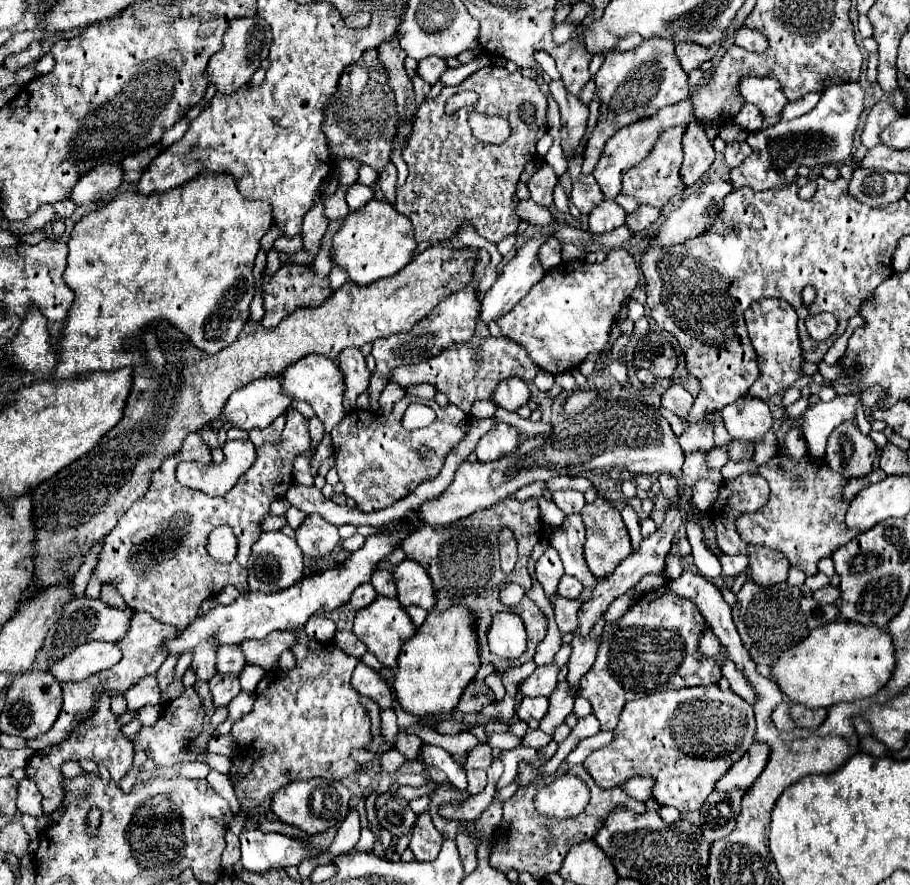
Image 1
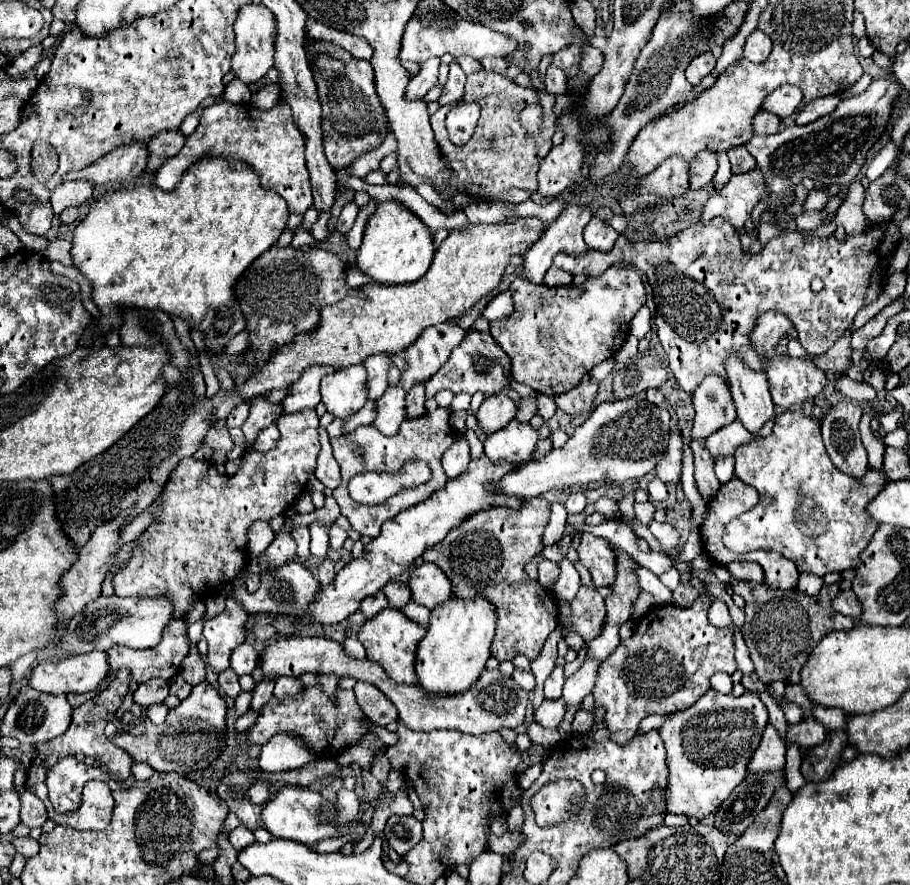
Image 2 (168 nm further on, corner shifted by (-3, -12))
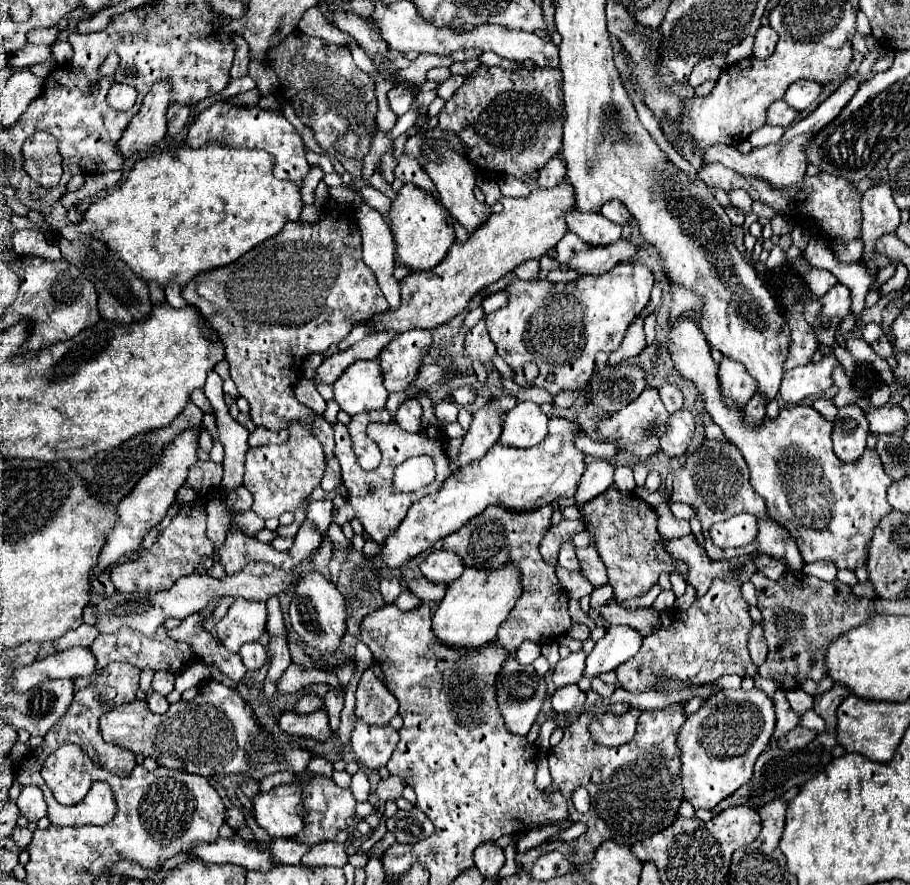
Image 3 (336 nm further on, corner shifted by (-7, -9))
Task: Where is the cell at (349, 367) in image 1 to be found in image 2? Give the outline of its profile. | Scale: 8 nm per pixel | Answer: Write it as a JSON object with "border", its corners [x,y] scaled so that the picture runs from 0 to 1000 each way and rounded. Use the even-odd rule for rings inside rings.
{"border":[[[413,400],[400,407],[400,416],[404,418],[404,450],[418,450],[426,438],[426,416],[431,414],[431,402]]]}

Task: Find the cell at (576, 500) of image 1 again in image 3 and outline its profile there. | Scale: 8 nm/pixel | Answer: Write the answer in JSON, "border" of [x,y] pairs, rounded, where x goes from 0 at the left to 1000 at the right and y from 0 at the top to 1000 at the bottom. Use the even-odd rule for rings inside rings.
{"border":[[[655,519],[651,521],[635,548],[635,555],[631,559],[635,571],[642,571],[646,566],[651,566],[653,562],[662,559],[670,548],[673,548],[673,537],[675,537],[675,525],[664,521],[664,519]]]}

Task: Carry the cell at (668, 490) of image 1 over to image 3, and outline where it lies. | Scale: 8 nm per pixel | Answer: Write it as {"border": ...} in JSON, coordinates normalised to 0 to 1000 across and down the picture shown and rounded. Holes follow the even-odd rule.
{"border":[[[747,462],[736,469],[732,489],[725,496],[725,505],[736,519],[752,516],[760,503],[760,492],[763,492],[763,471],[758,464]]]}

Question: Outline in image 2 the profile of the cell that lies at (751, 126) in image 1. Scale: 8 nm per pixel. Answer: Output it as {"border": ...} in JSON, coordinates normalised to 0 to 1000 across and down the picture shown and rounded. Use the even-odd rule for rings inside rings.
{"border":[[[835,124],[829,133],[829,149],[831,151],[853,151],[857,145],[857,133],[842,124]]]}

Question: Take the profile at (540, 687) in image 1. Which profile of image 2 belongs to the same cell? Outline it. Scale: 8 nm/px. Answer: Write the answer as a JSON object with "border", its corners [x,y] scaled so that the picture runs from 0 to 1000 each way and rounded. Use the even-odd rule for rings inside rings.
{"border":[[[611,753],[598,771],[598,786],[600,789],[615,789],[618,786],[618,775],[620,775],[620,755]]]}

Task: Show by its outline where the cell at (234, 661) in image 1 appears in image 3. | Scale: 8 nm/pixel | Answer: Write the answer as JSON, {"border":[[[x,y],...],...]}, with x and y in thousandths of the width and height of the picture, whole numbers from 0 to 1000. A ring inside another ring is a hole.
{"border":[[[286,727],[266,729],[262,740],[266,742],[266,749],[270,751],[273,758],[281,758],[281,756],[286,756],[292,749],[292,733]]]}

